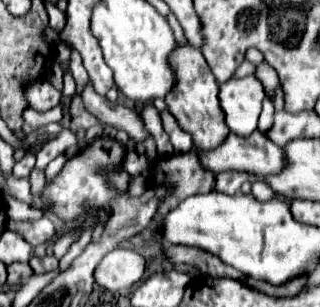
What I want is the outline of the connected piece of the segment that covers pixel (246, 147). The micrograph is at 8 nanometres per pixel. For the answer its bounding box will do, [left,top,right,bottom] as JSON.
[199,130,287,176]

